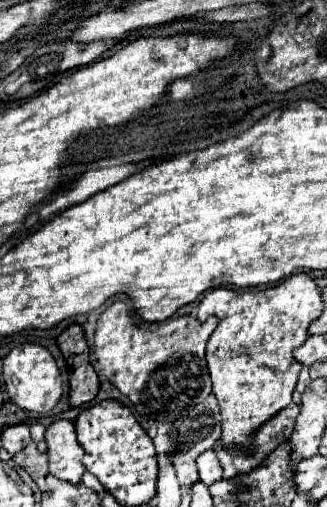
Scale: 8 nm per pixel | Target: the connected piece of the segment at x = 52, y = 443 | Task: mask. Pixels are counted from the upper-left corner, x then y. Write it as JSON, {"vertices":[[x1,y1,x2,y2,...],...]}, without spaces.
{"vertices":[[67,419,51,423,45,431,45,441,49,447,49,471,59,479,79,483,85,467,81,463,83,449,73,423]]}

